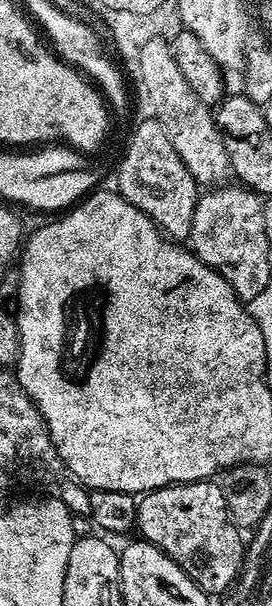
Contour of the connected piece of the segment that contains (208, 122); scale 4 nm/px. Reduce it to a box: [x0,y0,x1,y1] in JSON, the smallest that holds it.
[137,40,230,187]

